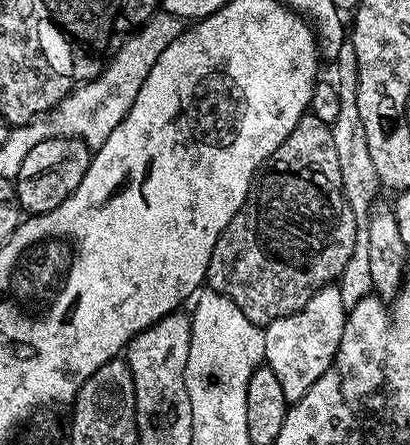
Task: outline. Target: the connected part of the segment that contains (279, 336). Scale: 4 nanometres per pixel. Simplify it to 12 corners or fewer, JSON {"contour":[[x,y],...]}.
{"contour":[[331,283],[265,326],[289,403],[328,371],[348,305]]}

